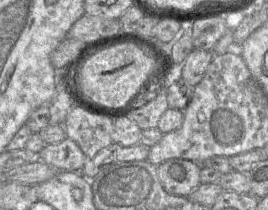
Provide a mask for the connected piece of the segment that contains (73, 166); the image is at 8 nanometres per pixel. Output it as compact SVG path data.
M67 137L59 144L46 145L38 154L38 159L57 171L71 172L81 172L88 160L79 145Z

